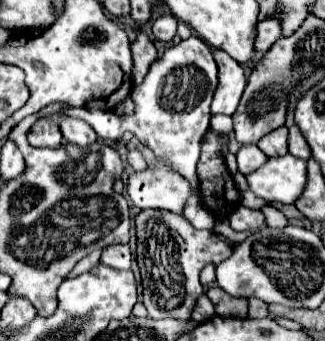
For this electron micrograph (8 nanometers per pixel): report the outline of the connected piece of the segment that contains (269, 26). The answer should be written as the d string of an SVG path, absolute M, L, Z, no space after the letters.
M269 18L269 20L261 20L259 26L257 26L257 38L255 38L255 52L259 56L263 56L271 46L273 42L281 36L281 26L279 26L279 20L275 18Z

